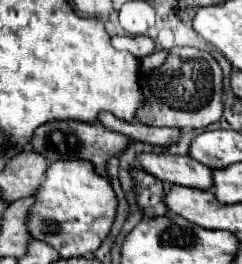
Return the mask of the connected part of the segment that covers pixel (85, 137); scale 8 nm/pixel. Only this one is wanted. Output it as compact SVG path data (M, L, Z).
M53 120L53 122L47 122L47 124L39 126L33 132L31 146L37 154L45 156L49 162L67 160L67 158L81 158L81 160L91 162L99 176L107 176L105 174L107 158L119 154L127 146L127 138L117 134L117 132L107 130L99 122L95 126L95 124L89 124L89 122L77 122L77 120Z

